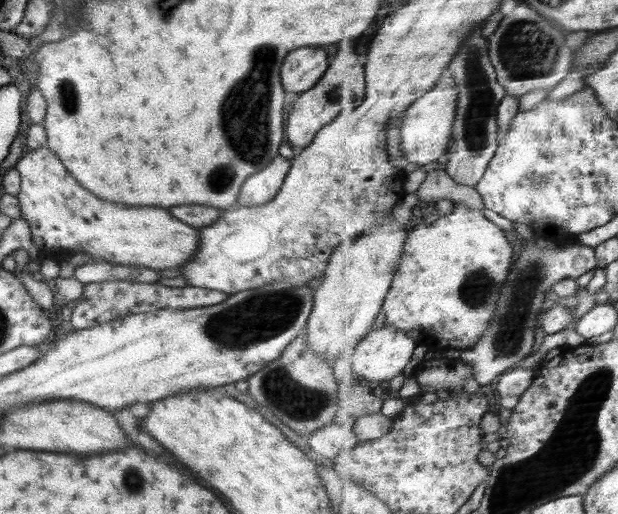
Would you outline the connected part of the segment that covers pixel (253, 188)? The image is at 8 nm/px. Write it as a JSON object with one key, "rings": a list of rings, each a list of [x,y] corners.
{"rings":[[[278,154],[263,170],[245,179],[238,196],[237,206],[259,206],[273,200],[282,187],[289,169],[290,161]]]}

